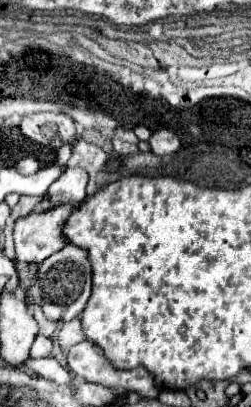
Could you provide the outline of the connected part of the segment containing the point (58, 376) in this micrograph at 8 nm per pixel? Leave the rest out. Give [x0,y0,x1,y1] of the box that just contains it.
[22,357,72,385]

